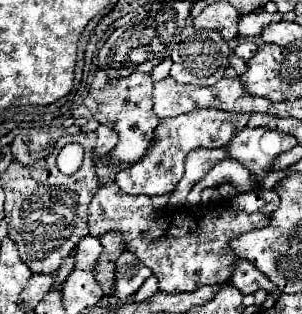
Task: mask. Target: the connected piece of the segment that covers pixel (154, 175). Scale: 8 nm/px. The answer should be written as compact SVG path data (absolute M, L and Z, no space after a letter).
M202 108L202 110L194 110L190 114L180 114L178 118L162 120L154 132L152 150L138 164L134 164L128 170L120 170L116 174L118 186L128 194L146 194L146 196L170 194L176 188L178 180L182 178L184 158L190 150L224 148L230 142L230 138L246 126L248 118L250 118L250 114L234 114L234 112L214 110L214 108Z

